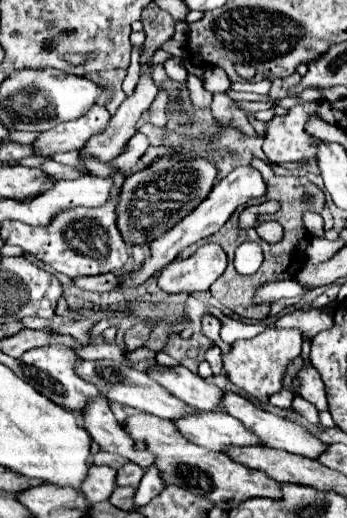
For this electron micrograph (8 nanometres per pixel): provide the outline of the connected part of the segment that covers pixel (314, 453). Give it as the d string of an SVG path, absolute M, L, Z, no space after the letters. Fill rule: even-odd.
M227 392L227 394L225 394L225 400L223 400L223 410L225 410L227 414L235 416L237 420L241 420L243 426L249 428L251 432L255 432L269 448L281 448L281 450L287 450L287 452L291 452L291 454L299 454L299 456L305 456L305 458L311 458L311 460L317 460L317 458L325 452L325 448L327 448L327 444L321 442L319 438L311 436L305 426L301 426L301 424L297 424L297 422L291 422L291 420L287 420L287 418L281 418L281 416L277 416L277 414L273 414L273 412L267 412L267 410L263 410L259 404L253 404L253 402L251 402L249 398L245 398L245 396Z

